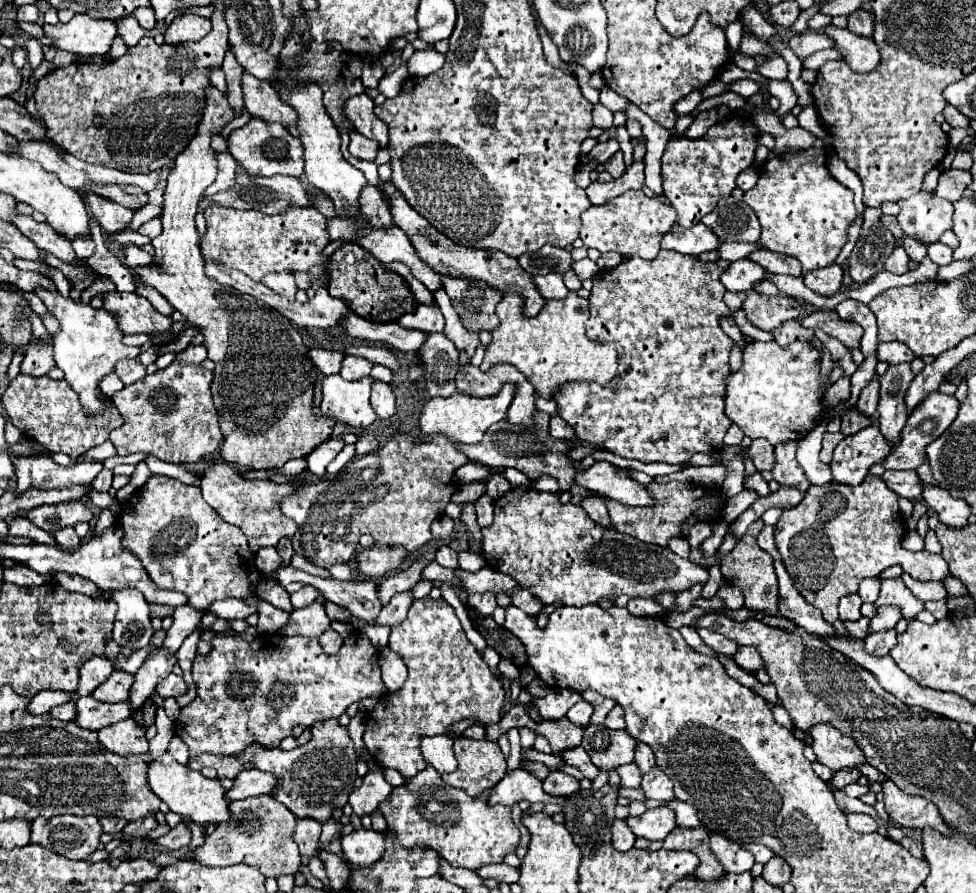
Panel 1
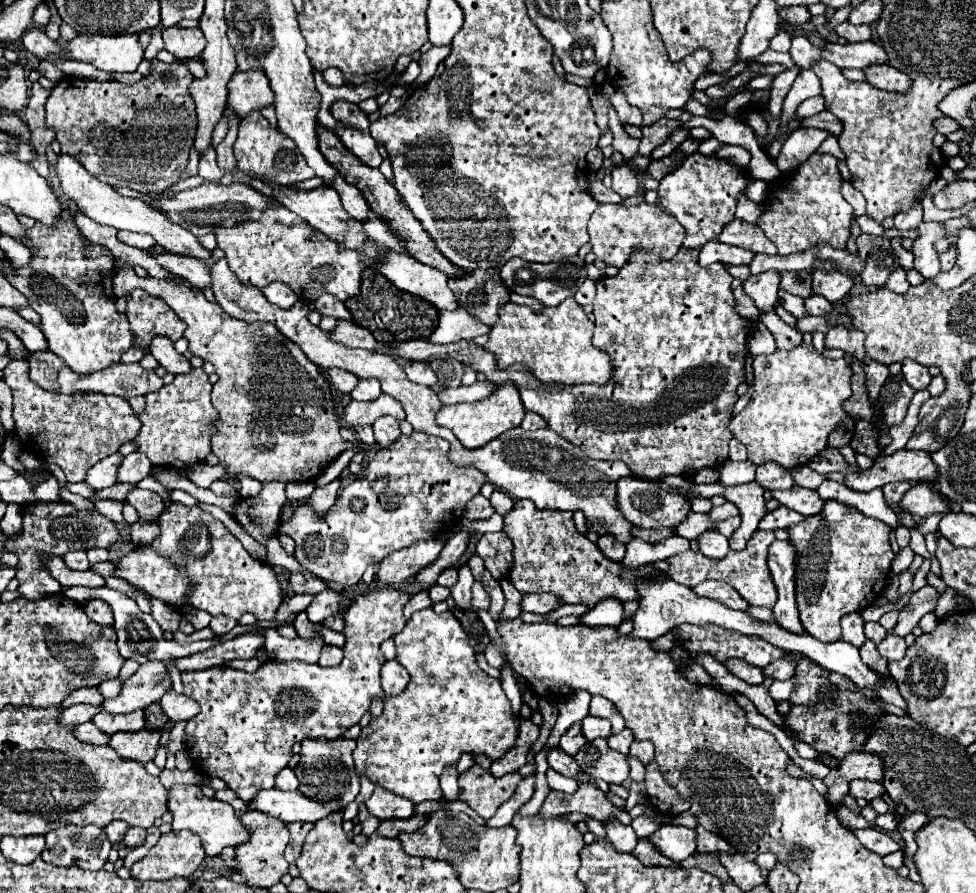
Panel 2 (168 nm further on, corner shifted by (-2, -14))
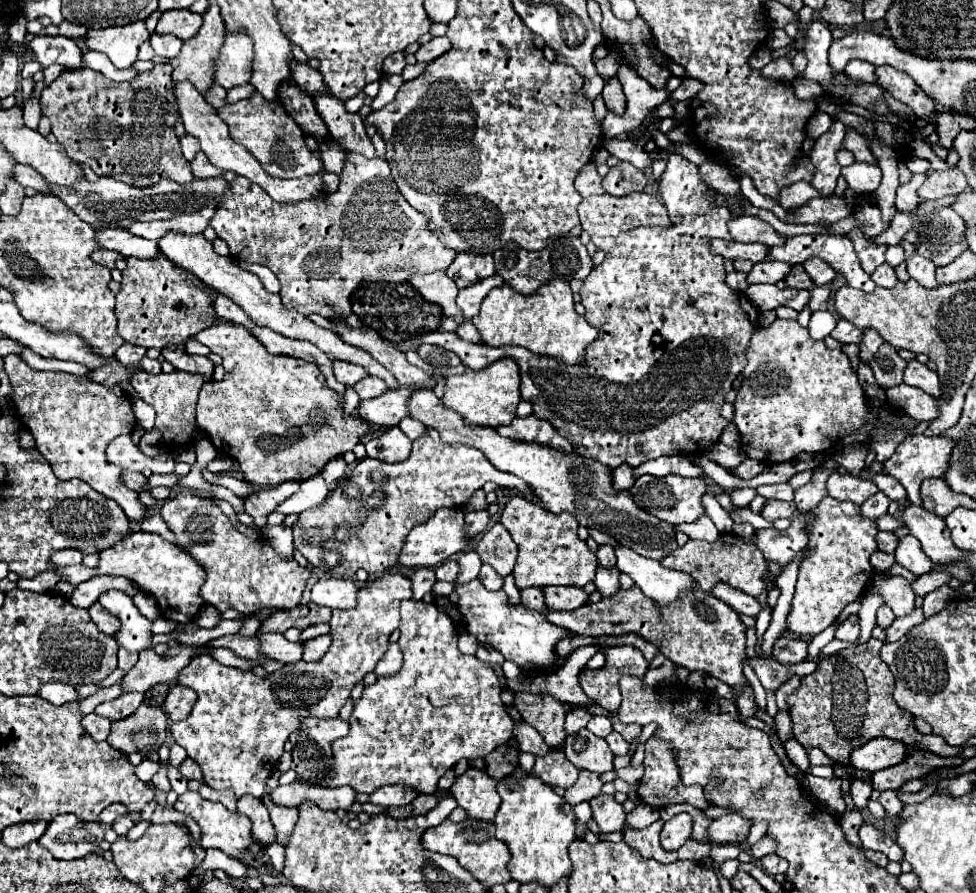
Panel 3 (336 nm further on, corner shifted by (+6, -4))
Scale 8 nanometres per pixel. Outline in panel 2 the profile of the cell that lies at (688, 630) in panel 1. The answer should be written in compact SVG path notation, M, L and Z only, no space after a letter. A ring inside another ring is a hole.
M789 678L785 682L779 682L779 680L773 682L771 688L769 688L769 692L771 692L771 696L775 698L775 701L787 701L789 696L791 696L791 692L793 692L793 688L795 688L795 682L793 682L793 678Z

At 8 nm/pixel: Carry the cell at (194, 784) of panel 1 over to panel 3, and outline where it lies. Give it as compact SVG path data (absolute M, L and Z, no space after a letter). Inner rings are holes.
M187 790L185 794L181 794L173 806L175 810L183 812L183 814L189 814L201 828L201 838L199 838L199 846L201 848L219 848L223 850L227 856L235 858L241 850L245 852L251 844L253 844L253 838L251 838L251 822L249 818L245 818L243 814L239 812L229 812L221 802L211 802L211 800L203 800L199 796L199 792L191 792Z

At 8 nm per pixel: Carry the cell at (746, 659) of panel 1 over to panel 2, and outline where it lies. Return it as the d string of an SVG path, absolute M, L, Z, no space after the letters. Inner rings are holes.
M781 656L777 662L763 668L763 672L765 672L765 676L777 678L777 680L787 680L787 678L791 678L795 674L795 666L797 666L797 660Z

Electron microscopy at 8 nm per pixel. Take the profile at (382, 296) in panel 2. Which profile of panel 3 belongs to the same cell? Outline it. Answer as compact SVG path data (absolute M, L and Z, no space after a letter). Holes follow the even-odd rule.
M365 282L357 292L353 292L353 312L361 318L363 326L369 326L379 332L381 338L389 342L403 342L425 332L433 332L441 326L443 310L433 302L425 302L421 294L407 282Z

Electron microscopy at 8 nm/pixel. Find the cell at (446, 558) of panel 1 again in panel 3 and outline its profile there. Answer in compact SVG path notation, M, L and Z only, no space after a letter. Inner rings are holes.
M447 560L447 562L443 562L441 566L435 568L437 580L445 580L445 582L453 582L455 576L457 576L457 572L459 572L459 566L457 566L455 560Z

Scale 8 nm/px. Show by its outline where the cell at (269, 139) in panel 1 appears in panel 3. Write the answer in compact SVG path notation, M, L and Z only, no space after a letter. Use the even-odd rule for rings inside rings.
M253 94L245 100L239 100L235 104L227 104L225 108L217 110L221 120L229 126L231 138L245 146L263 166L263 170L275 178L301 178L319 174L323 170L321 158L317 154L311 154L305 136L301 128L285 114L285 108L281 104L267 102L261 94Z

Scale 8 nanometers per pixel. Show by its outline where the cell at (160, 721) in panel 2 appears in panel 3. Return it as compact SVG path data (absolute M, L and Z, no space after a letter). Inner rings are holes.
M167 683L155 685L145 693L143 702L151 706L162 706L170 687L171 684Z

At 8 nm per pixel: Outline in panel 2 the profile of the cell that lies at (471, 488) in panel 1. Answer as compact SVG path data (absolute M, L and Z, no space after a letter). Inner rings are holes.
M477 494L477 496L467 504L463 516L465 516L467 520L485 520L485 518L489 518L493 512L495 512L495 510L493 510L491 502L489 502L485 496Z

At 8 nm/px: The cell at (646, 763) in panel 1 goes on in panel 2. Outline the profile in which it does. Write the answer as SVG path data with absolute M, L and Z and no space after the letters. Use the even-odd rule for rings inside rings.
M635 740L631 744L631 754L629 756L635 756L643 764L649 764L649 760L653 758L653 742L651 740Z

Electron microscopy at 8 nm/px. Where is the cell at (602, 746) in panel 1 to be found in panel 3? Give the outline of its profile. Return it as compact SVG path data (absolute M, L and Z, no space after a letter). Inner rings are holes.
M581 728L577 734L565 738L565 756L577 768L601 774L613 770L613 752L609 750L603 738L589 734L587 728Z

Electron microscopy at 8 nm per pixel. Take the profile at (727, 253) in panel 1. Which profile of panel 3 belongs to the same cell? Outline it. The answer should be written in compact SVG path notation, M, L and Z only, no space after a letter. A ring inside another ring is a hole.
M809 234L809 236L793 236L789 238L783 246L773 246L767 254L767 260L781 260L787 264L803 264L807 258L821 258L825 260L829 266L833 266L835 272L843 274L849 282L849 286L859 288L863 292L873 292L875 290L875 282L871 280L871 276L861 268L857 252L851 244L851 240L847 236L839 236L839 234Z

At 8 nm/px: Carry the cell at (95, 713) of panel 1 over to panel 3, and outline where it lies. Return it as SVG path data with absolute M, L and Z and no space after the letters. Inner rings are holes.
M129 692L129 694L121 694L119 698L111 700L111 702L103 702L95 708L95 714L105 716L109 720L123 720L127 716L131 716L143 702L143 694L139 692Z

